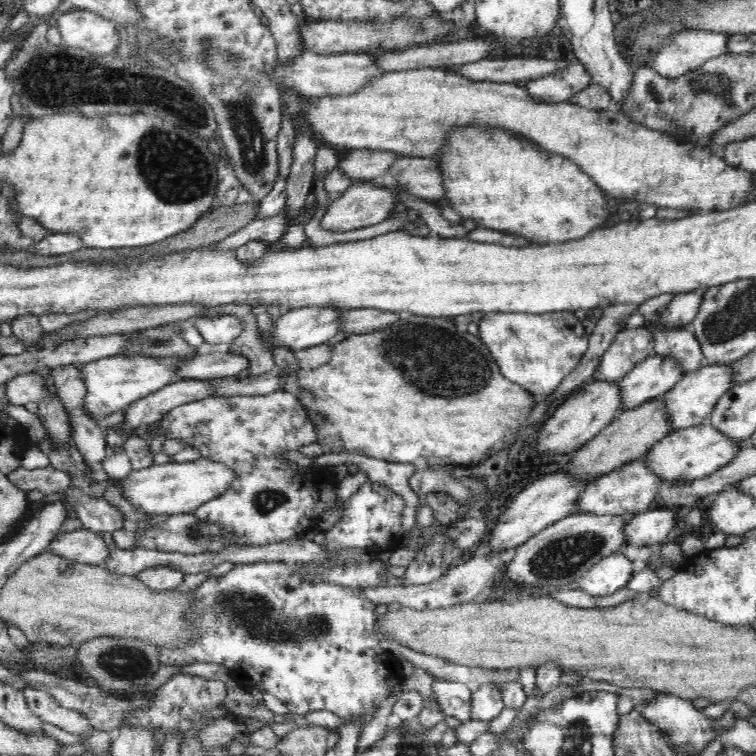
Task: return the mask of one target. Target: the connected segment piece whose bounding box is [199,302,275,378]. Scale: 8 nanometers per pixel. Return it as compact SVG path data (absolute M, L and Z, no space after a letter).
M230 302L206 308L200 315L200 320L216 318L217 315L232 315L240 320L242 333L230 344L231 352L240 354L250 360L248 378L256 378L269 372L274 366L274 358L265 342L260 337L257 319L250 305Z

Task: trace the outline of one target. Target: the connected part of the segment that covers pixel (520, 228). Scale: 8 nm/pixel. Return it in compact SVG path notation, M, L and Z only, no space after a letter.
M456 127L438 161L446 187L445 198L461 218L473 221L476 226L524 237L534 245L562 244L584 238L611 215L606 194L577 164L498 127Z

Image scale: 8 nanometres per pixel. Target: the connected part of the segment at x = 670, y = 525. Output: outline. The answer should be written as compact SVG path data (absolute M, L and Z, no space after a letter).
M657 508L636 514L625 524L624 536L628 544L660 548L667 536L681 521L681 514L667 508Z

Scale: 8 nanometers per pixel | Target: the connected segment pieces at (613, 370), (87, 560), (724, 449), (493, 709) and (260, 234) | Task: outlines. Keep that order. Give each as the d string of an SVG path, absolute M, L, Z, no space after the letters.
M626 328L616 336L595 372L597 381L620 382L640 362L654 355L654 334L650 328Z
M88 529L59 532L50 540L46 551L68 560L89 565L101 565L108 558L108 546L94 531Z
M708 420L708 422L703 422L701 425L680 429L666 435L666 438L657 442L656 446L649 451L648 465L650 465L652 472L661 476L664 481L690 482L706 478L719 468L730 464L740 454L742 448L745 446L754 447L752 442L751 438L744 438L744 440L728 438Z
M498 683L482 684L472 693L471 718L488 722L494 720L505 707Z
M284 212L278 213L277 215L269 218L250 221L244 228L238 229L234 234L226 236L216 242L208 245L210 249L216 249L216 251L234 251L250 241L263 241L268 240L272 242L278 240L286 228L286 215Z

